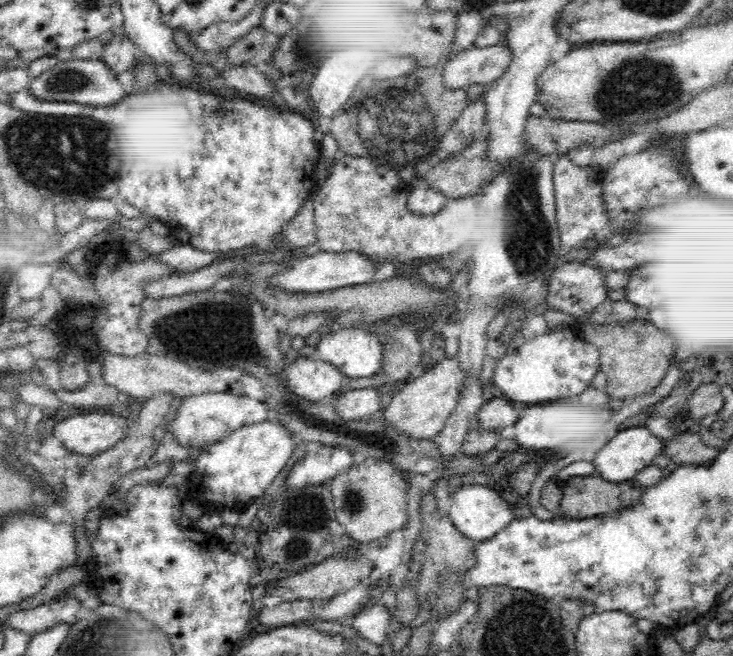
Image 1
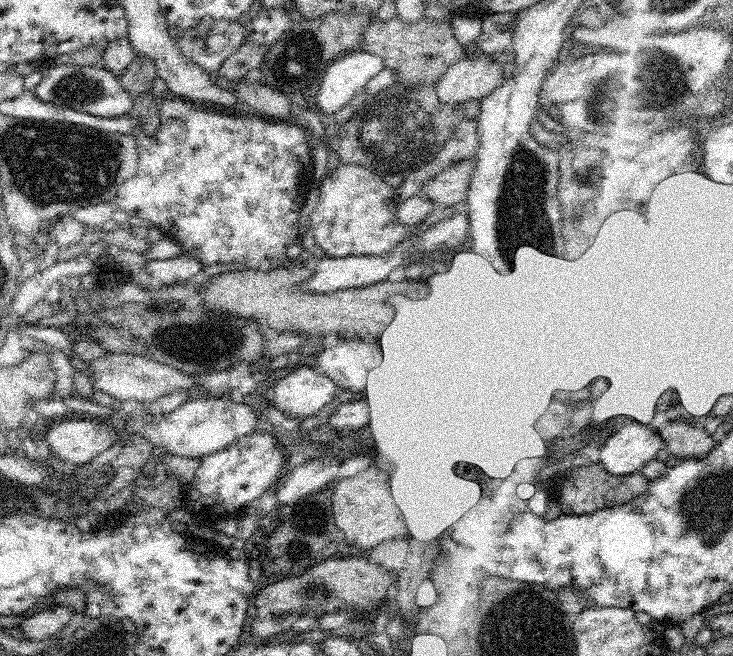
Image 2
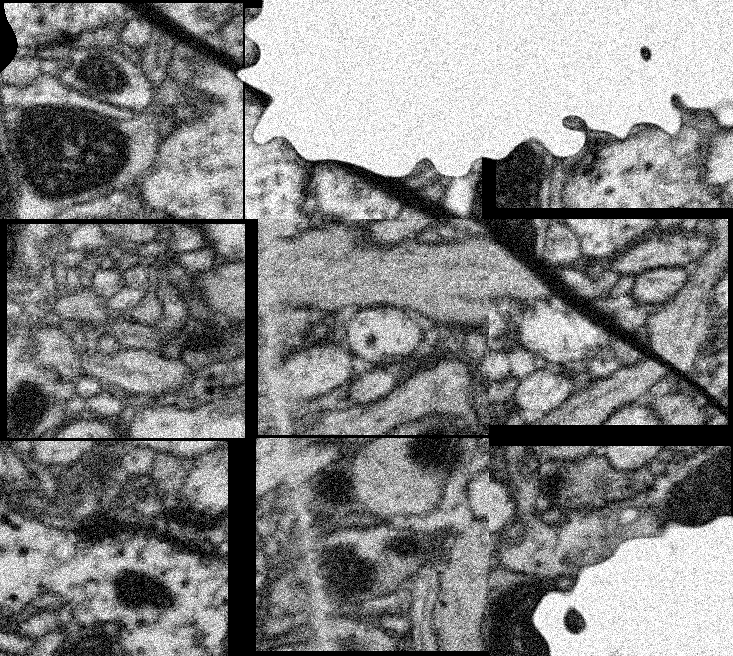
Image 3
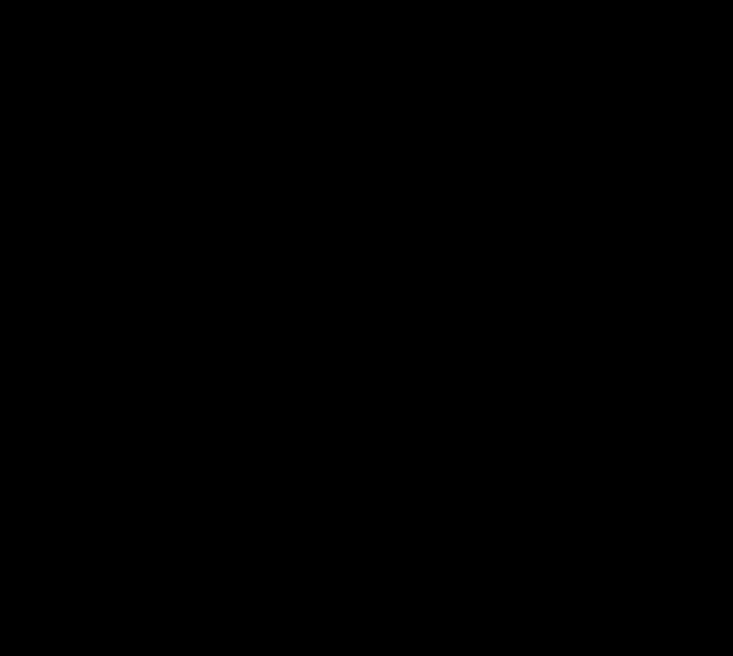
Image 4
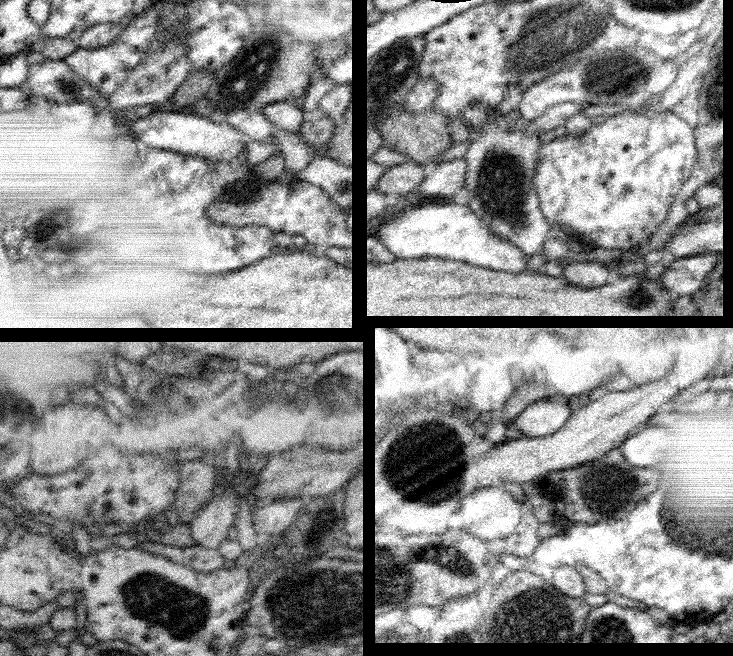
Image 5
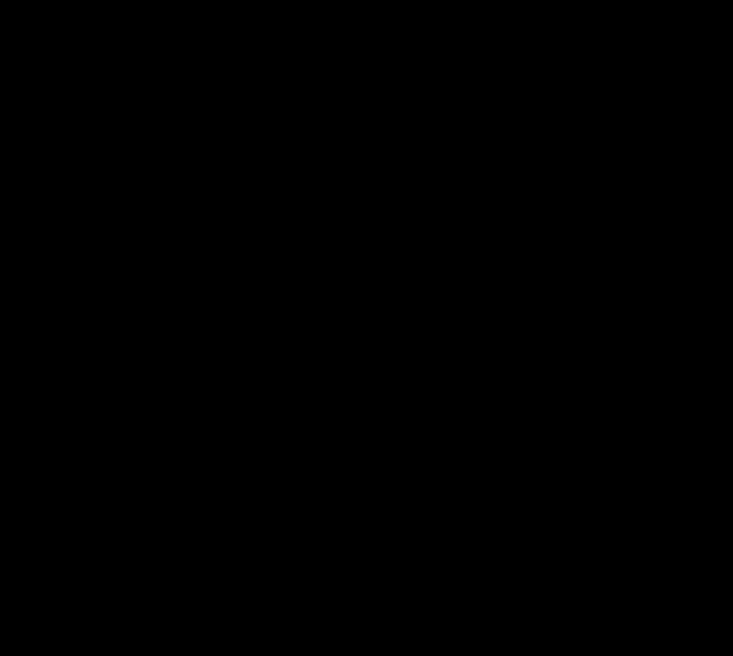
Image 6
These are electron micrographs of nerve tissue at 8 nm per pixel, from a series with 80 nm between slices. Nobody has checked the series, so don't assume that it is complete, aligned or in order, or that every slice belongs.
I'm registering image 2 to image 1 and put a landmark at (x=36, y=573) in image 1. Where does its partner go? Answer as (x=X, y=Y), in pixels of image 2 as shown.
(x=34, y=579)

